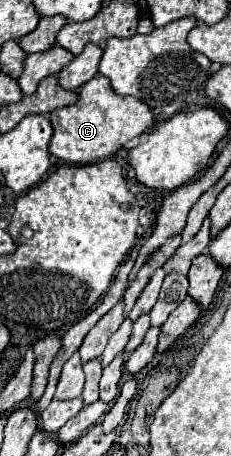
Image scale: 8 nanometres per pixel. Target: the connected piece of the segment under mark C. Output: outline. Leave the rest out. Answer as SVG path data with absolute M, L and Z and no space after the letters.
M98 75L84 83L84 87L80 89L80 99L74 105L52 111L50 123L54 127L54 135L50 151L52 155L70 163L98 163L114 155L130 139L146 133L154 125L154 121L156 117L146 103L134 97L122 97L114 93L110 81L104 75Z

